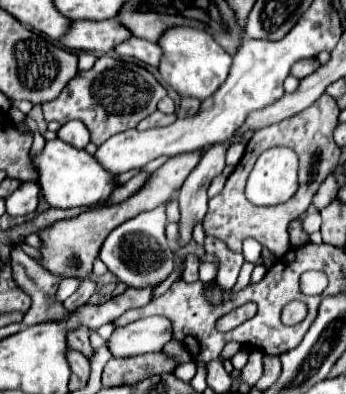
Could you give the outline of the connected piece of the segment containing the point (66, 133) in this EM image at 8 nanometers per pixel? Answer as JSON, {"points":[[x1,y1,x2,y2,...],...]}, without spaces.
{"points":[[77,120,63,124,57,136,75,148,85,148,89,144,89,130,85,130,85,124]]}

